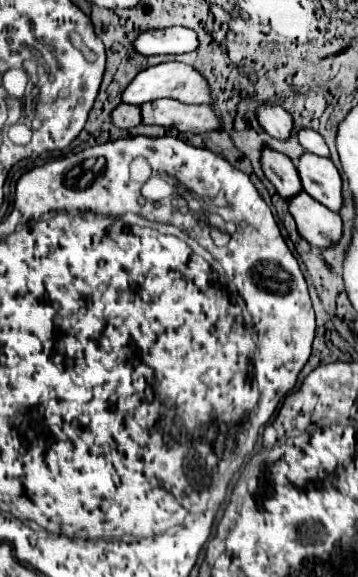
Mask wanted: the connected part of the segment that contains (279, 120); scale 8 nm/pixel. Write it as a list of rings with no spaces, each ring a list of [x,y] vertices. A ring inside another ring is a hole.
[[[258,105],[256,119],[268,135],[272,135],[276,139],[288,139],[290,129],[292,129],[292,117],[282,107],[278,107],[278,105]]]

